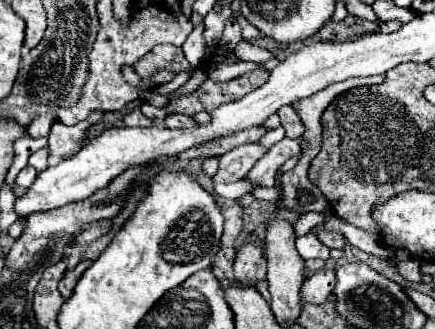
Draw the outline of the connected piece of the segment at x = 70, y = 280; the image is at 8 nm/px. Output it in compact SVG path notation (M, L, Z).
M84 260L84 262L80 262L76 268L72 268L72 270L68 270L68 272L64 274L64 278L62 278L60 284L58 284L58 290L60 290L60 294L62 294L64 298L70 298L70 296L72 296L76 282L80 280L82 272L84 272L90 264L92 264L90 260Z

